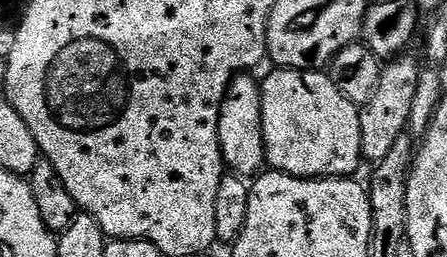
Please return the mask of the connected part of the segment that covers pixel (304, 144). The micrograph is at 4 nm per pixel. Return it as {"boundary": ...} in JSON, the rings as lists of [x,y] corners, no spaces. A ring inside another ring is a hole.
{"boundary":[[[284,67],[274,69],[274,72],[260,83],[262,89],[262,136],[266,146],[266,163],[273,170],[283,171],[286,175],[297,175],[300,179],[317,179],[319,177],[350,177],[355,174],[358,163],[363,162],[362,158],[362,116],[359,108],[352,102],[344,98],[340,89],[330,78],[329,74],[318,69],[295,69]]]}

